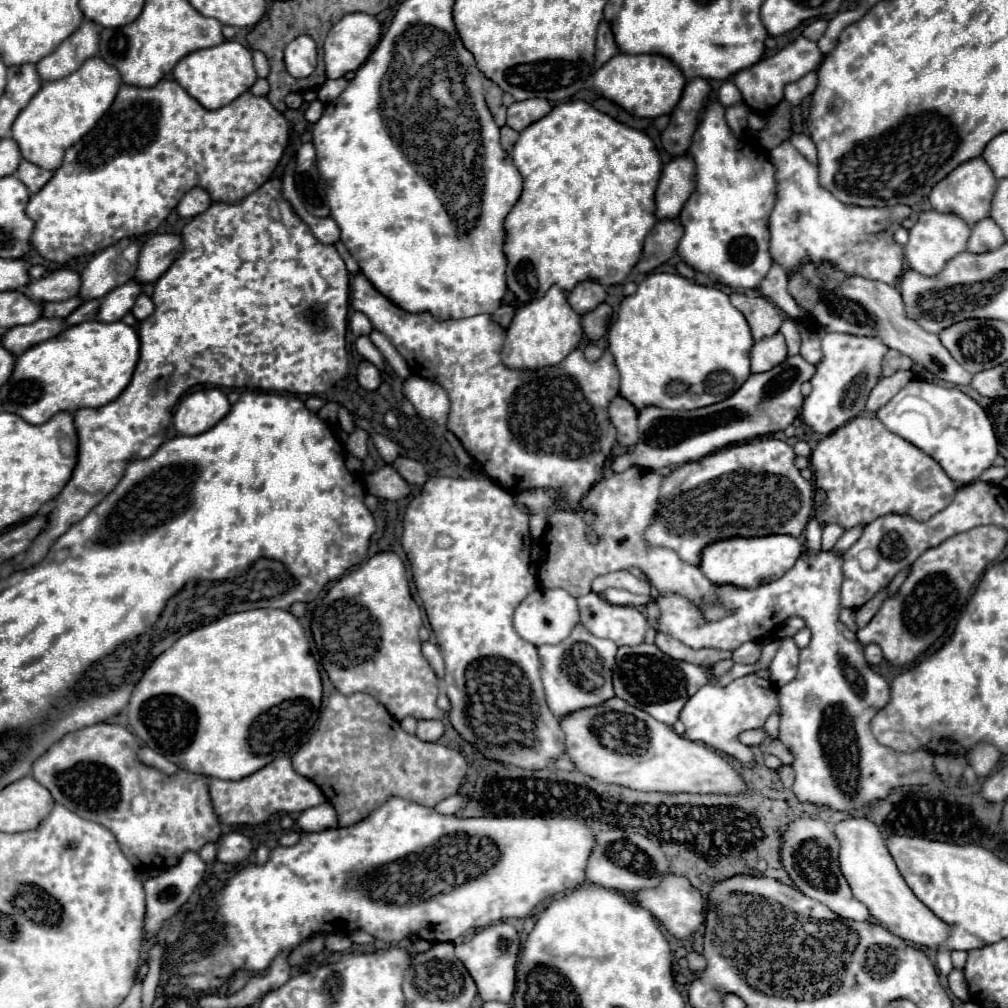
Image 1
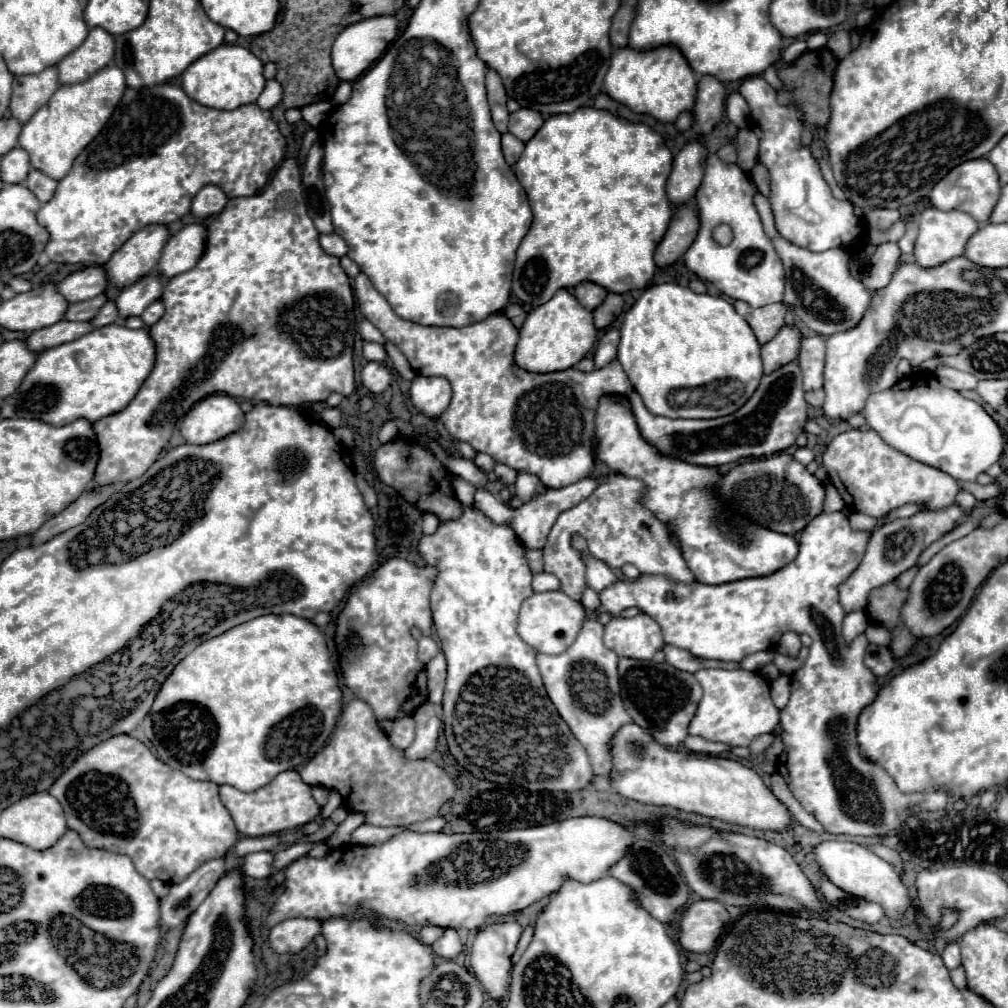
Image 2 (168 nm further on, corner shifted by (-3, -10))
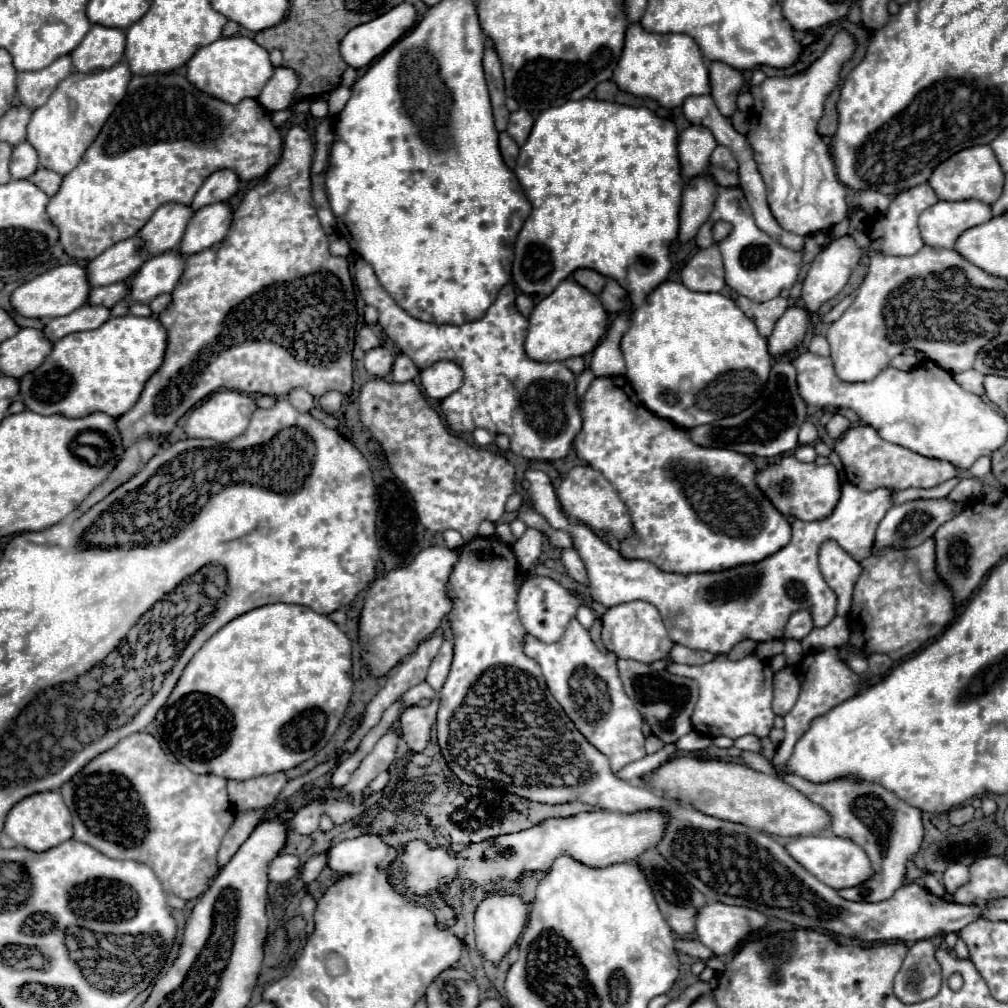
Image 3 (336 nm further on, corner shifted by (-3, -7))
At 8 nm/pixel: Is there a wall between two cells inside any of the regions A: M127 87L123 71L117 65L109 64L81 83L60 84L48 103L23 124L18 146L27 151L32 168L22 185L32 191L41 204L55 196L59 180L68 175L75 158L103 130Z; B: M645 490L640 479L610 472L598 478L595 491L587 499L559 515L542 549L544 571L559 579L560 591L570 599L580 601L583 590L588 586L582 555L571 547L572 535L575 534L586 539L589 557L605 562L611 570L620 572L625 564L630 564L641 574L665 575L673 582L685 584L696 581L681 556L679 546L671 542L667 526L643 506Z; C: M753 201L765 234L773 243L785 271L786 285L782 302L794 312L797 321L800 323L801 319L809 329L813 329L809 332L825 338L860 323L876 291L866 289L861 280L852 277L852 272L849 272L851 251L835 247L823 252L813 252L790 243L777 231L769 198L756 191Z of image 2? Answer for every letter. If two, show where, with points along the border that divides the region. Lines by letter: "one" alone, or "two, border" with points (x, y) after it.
A: two, border (32, 168), (37, 168), (58, 181)
B: one
C: one

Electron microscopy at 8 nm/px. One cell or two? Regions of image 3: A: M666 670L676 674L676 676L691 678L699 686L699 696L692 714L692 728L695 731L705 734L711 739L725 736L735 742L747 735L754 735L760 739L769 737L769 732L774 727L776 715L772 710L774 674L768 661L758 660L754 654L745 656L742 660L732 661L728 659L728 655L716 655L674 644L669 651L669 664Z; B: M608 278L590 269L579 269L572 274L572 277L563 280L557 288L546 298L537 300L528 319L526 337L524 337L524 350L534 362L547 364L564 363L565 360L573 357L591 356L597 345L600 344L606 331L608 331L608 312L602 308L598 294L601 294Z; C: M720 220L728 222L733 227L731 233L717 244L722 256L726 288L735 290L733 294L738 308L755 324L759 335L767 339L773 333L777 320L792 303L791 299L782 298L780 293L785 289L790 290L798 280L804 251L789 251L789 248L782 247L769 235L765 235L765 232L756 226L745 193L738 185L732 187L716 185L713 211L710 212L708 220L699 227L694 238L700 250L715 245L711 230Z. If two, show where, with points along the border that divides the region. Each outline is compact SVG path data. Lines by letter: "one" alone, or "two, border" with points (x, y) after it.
A: two, border (716, 656), (702, 664), (669, 662)
B: two, border (571, 278), (588, 291), (597, 295)
C: two, border (779, 295), (759, 302), (755, 302), (745, 295), (735, 296)

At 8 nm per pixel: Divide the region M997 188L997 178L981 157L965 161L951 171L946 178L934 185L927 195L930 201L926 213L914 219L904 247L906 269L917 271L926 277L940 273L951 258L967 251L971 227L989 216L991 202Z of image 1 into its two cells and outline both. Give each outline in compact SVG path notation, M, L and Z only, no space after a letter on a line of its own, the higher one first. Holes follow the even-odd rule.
M976 157L958 165L946 178L934 185L926 201L930 201L928 207L931 210L937 210L937 213L957 214L971 228L989 216L996 188L997 178L994 177L992 169L981 157Z
M926 208L920 219L914 219L914 227L909 230L908 242L904 247L906 269L917 271L926 277L940 273L951 258L967 251L971 228L957 214L937 213Z

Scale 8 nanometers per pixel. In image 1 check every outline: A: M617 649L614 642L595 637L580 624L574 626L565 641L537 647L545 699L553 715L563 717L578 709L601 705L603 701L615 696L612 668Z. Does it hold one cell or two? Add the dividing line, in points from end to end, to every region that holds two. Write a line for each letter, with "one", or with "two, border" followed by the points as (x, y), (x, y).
A: one

